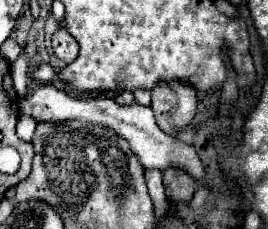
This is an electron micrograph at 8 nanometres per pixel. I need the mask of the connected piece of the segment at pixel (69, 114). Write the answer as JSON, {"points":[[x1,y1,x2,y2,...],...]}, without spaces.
{"points":[[40,86,34,90,30,96,20,100,20,114,30,116,36,122,64,122,64,120,80,120,88,124,98,124,104,128,114,130,118,136,128,140,132,152,138,156,140,164,144,168,156,168,156,170,168,170,168,168,178,168,184,170,194,178,194,182,202,182,206,172,204,166,194,150,192,144,186,144,166,132,160,130,160,126,154,120,152,108,130,104,130,106,118,106,112,98,102,96,102,98,92,98,92,100,80,100,80,98,70,98,66,92,54,88,54,86]]}

